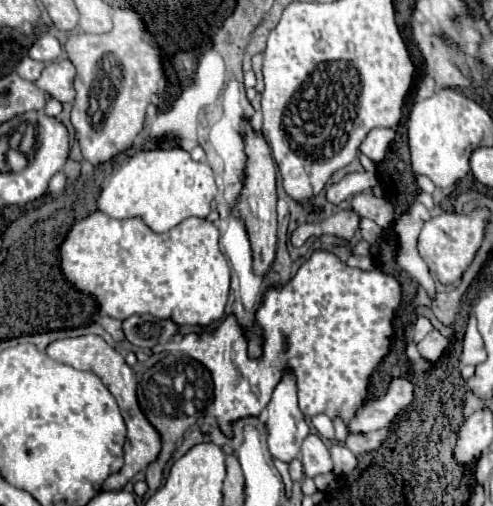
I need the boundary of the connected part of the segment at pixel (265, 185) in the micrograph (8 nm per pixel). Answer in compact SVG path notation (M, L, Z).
M244 121L244 127L250 131L246 137L246 153L248 153L248 169L246 169L246 181L242 189L240 203L236 207L236 215L240 215L246 223L250 243L252 243L252 257L254 257L254 273L256 275L266 275L272 261L277 246L277 192L276 192L276 174L277 167L272 161L272 153L264 137L252 133L252 127L248 121Z

